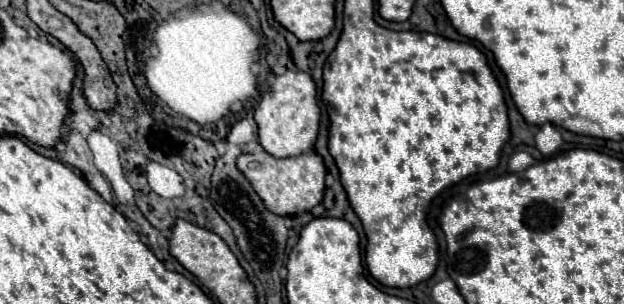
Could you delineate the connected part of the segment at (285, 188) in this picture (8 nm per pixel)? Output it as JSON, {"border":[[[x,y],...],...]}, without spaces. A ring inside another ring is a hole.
{"border":[[[265,151],[245,153],[237,159],[237,169],[249,179],[251,187],[257,191],[261,201],[269,211],[281,217],[295,217],[305,211],[311,211],[321,203],[325,191],[325,165],[315,151],[307,151],[297,157],[275,159]]]}

